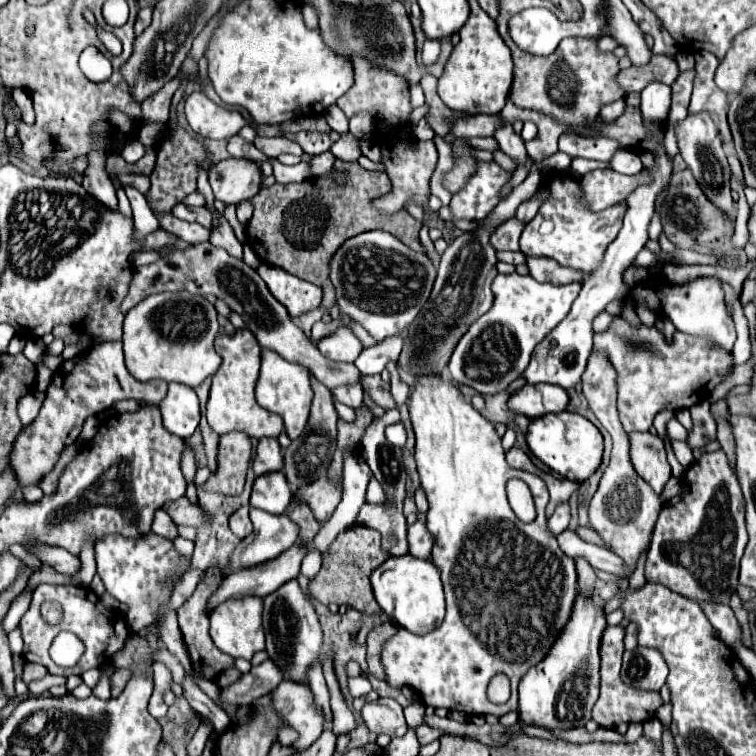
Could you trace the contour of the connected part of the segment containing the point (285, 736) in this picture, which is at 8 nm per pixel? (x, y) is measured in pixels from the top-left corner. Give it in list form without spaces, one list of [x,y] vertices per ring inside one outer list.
[[[282,726],[278,732],[278,742],[282,746],[292,746],[294,740],[298,740],[298,732],[294,732],[290,726]]]

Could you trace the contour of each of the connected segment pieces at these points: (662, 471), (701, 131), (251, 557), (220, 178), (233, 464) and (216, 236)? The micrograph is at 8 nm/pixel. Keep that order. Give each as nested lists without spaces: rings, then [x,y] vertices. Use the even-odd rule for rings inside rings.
[[[650,432],[630,434],[630,460],[638,476],[642,476],[654,492],[662,494],[662,488],[670,480],[670,464],[666,460],[664,440]]]
[[[700,112],[698,116],[686,116],[676,124],[676,140],[678,140],[678,150],[688,168],[694,172],[696,182],[704,190],[710,200],[722,208],[726,214],[734,216],[734,202],[730,196],[730,166],[726,160],[726,154],[722,150],[722,140],[718,134],[718,128],[710,116],[710,112]]]
[[[250,508],[250,520],[254,530],[238,544],[230,558],[230,566],[224,568],[224,574],[278,558],[298,540],[298,524],[294,524],[286,514],[274,516],[264,510]]]
[[[228,158],[210,168],[208,180],[216,200],[236,206],[258,194],[262,174],[258,164],[252,160]]]
[[[228,432],[218,440],[218,468],[202,484],[206,492],[236,496],[244,490],[252,444],[244,432]]]
[[[220,216],[220,226],[218,228],[212,228],[210,244],[218,246],[218,248],[224,248],[234,258],[242,258],[242,244],[238,242],[238,238],[234,236],[230,224],[222,216]]]

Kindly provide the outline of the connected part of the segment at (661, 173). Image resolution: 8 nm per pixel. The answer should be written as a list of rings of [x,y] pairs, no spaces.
[[[660,144],[660,148],[654,154],[656,154],[656,166],[648,170],[650,176],[654,178],[654,182],[636,188],[636,192],[632,192],[628,196],[628,200],[626,200],[628,212],[624,216],[624,226],[622,226],[620,234],[616,236],[616,240],[606,248],[602,264],[598,266],[598,270],[590,272],[584,278],[582,290],[580,290],[576,302],[572,304],[572,310],[568,312],[566,320],[562,320],[562,324],[558,324],[546,336],[546,340],[542,340],[538,344],[538,348],[534,348],[532,360],[530,360],[530,364],[528,364],[526,372],[524,372],[524,378],[528,380],[528,384],[548,382],[548,384],[562,386],[564,390],[574,388],[580,382],[582,372],[586,370],[588,356],[592,352],[592,338],[594,338],[592,320],[608,306],[608,302],[612,302],[612,300],[624,300],[626,294],[630,292],[630,286],[624,284],[622,274],[634,262],[634,258],[638,256],[638,252],[644,248],[644,244],[648,240],[648,224],[650,224],[652,214],[654,214],[654,200],[660,194],[660,190],[668,184],[670,172],[672,172],[672,162],[668,160],[662,144]]]

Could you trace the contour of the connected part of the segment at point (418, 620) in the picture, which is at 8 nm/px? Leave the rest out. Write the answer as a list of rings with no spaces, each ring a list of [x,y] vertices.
[[[410,554],[396,558],[390,556],[372,572],[370,584],[382,612],[414,634],[432,632],[444,620],[444,590],[440,572],[430,560],[420,560]]]

